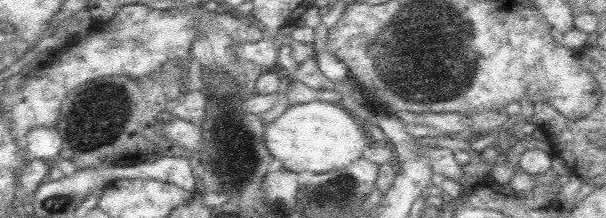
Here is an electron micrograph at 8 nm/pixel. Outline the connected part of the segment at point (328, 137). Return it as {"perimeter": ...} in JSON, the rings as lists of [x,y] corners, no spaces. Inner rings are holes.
{"perimeter":[[[315,99],[309,103],[290,106],[288,110],[284,111],[284,114],[280,114],[272,122],[267,123],[264,129],[264,138],[270,155],[282,163],[282,169],[292,173],[310,171],[314,174],[322,174],[348,167],[352,162],[362,158],[362,152],[370,144],[370,136],[366,136],[368,132],[364,132],[364,128],[360,124],[359,119],[340,103],[329,103]]]}

